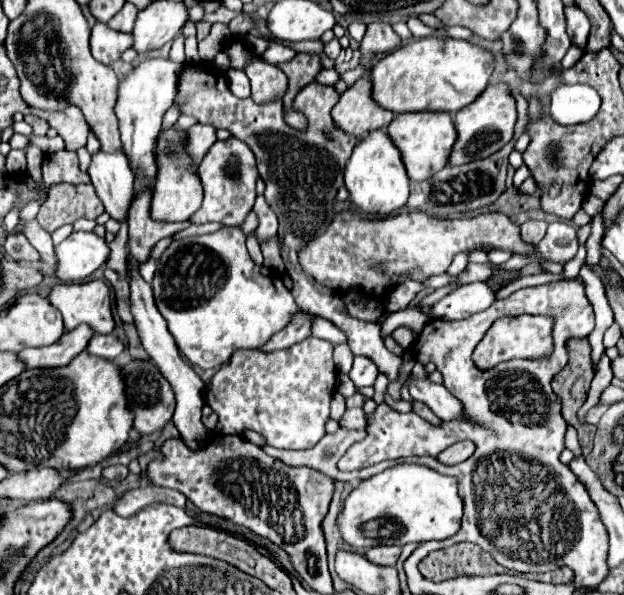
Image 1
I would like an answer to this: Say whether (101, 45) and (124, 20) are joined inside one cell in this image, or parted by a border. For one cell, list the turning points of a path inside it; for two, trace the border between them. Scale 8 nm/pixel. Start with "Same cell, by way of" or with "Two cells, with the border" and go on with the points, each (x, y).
Two cells, with the border (107, 24), (110, 28), (113, 28), (118, 32), (131, 33)

